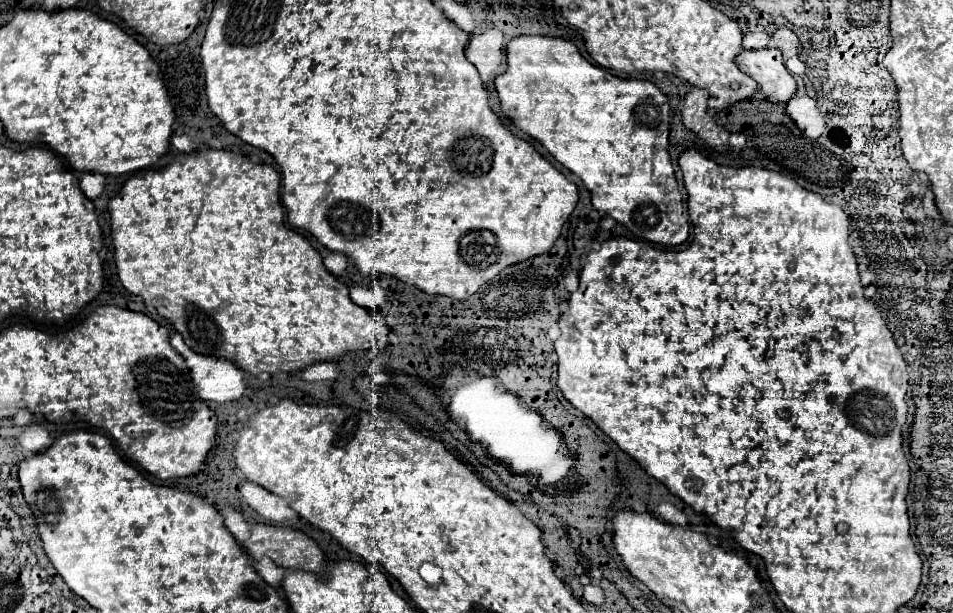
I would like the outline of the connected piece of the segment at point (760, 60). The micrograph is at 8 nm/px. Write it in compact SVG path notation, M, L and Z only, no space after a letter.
M775 47L743 49L735 61L743 73L757 81L759 93L773 103L787 103L797 91L797 83L785 69L781 51Z

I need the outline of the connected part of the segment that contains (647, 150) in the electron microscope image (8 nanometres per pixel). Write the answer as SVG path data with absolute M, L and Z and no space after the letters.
M519 35L507 45L507 71L495 77L501 111L515 127L537 139L561 165L581 177L597 211L611 215L643 241L681 245L689 237L687 203L679 191L669 157L669 101L643 79L623 79L589 63L575 43L561 37Z

